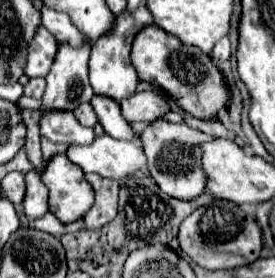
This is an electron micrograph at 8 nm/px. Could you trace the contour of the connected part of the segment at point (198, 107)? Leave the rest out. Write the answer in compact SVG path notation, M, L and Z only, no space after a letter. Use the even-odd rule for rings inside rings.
M150 24L136 34L132 42L130 58L140 80L156 84L162 90L166 90L174 98L174 102L184 112L192 114L194 118L200 118L200 120L216 118L218 110L226 106L228 102L230 90L226 88L222 74L218 72L214 62L208 58L208 54L200 52L200 48L196 46L182 44L176 36L164 32L156 24Z

